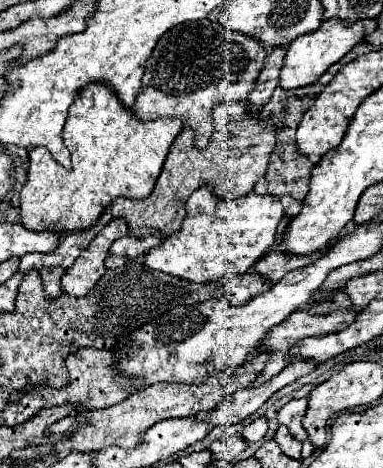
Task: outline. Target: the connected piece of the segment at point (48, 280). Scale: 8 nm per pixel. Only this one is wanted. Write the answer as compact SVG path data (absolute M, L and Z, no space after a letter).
M40 269L40 277L44 283L44 291L48 297L60 297L62 287L60 287L60 277L66 273L66 269Z

